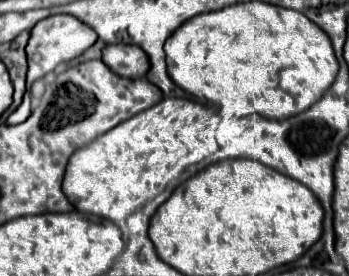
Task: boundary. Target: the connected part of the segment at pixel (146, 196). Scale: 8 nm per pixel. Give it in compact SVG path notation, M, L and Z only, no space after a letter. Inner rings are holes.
M162 98L152 108L128 118L68 160L62 192L84 214L102 216L114 224L124 222L148 200L162 194L186 166L198 164L218 150L214 132L220 116L210 108L186 98Z

